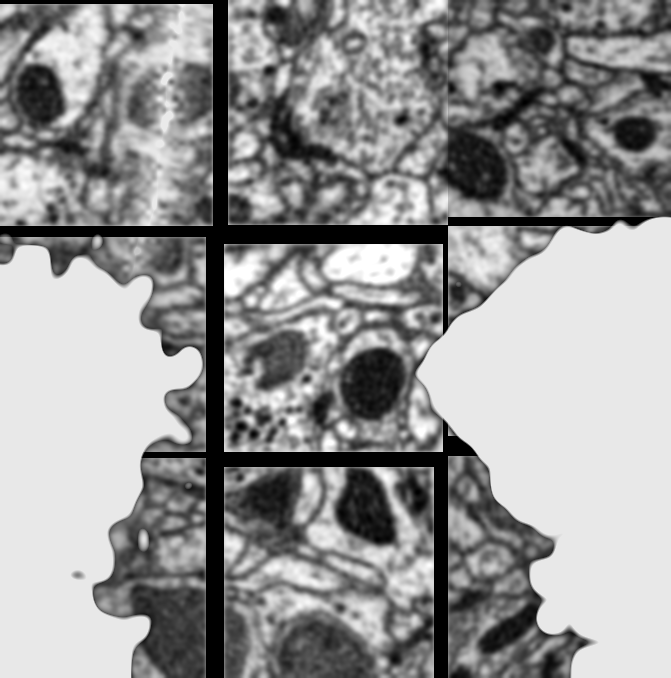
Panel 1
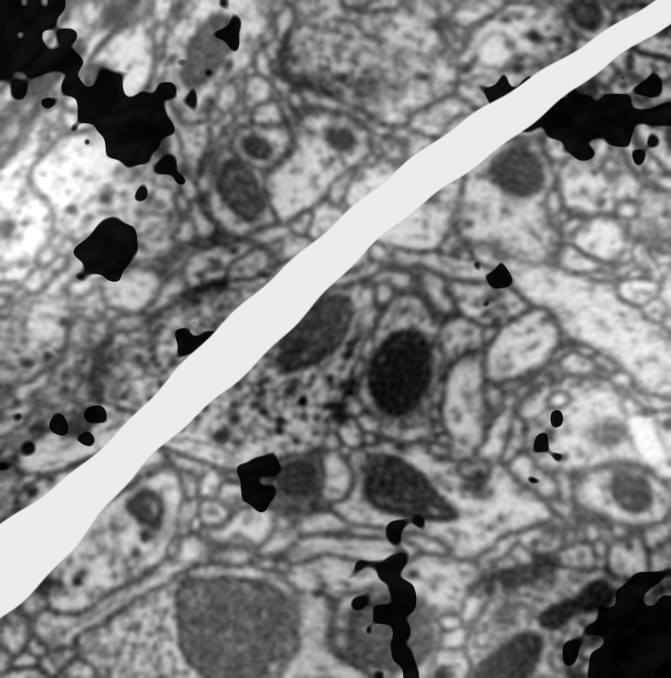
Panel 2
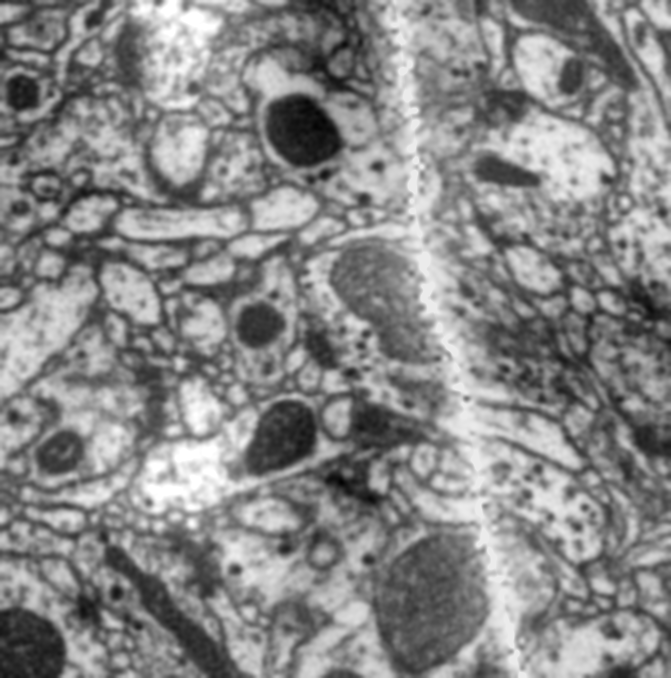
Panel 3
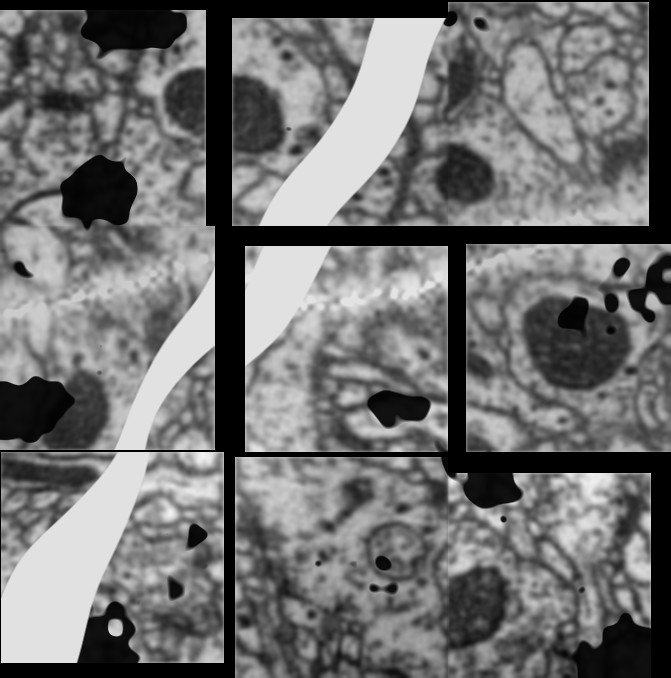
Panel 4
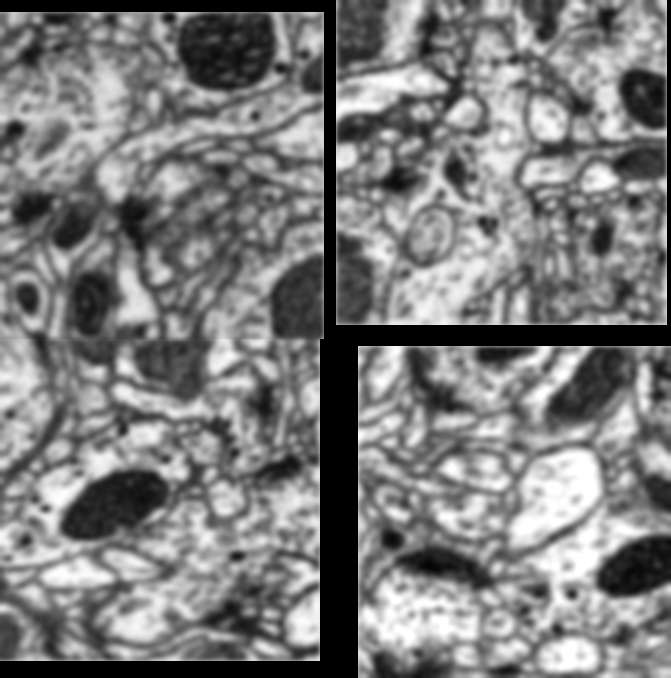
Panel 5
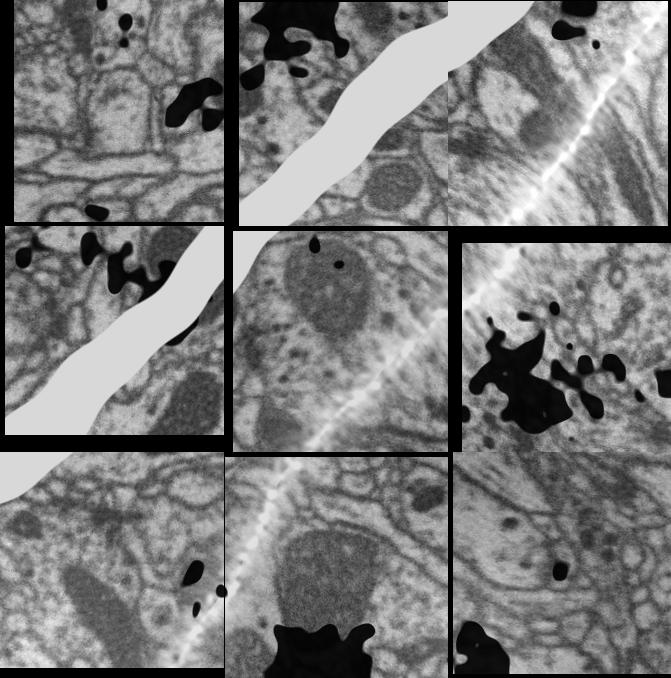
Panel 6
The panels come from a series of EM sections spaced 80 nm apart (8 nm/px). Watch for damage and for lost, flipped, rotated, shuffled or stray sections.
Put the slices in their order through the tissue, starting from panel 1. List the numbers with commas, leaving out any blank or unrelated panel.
1, 2, 6, 3, 5, 4

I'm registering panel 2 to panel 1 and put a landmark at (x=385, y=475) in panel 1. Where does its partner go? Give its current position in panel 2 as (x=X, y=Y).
(x=428, y=470)

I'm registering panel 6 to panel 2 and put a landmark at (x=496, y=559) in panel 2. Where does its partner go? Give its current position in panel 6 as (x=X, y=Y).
(x=118, y=500)

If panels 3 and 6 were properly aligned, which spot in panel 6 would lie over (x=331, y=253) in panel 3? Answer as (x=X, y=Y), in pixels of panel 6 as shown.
(x=294, y=241)

